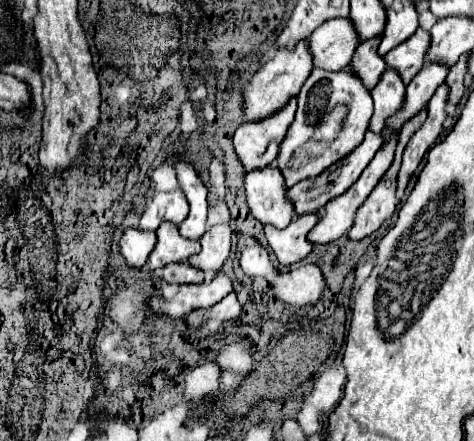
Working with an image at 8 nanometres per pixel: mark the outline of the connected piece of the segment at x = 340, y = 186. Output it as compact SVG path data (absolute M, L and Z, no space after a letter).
M366 132L366 138L364 138L364 142L350 154L350 156L346 156L344 160L340 160L338 164L334 164L332 168L328 168L328 170L324 170L324 174L322 176L318 176L318 178L312 178L312 180L304 180L304 182L298 182L296 186L292 186L290 190L288 190L288 200L292 200L292 206L294 206L294 212L298 214L298 216L302 216L302 214L310 214L310 212L316 212L316 214L320 214L322 210L324 210L324 206L330 202L330 200L334 200L334 198L338 198L340 194L344 194L358 178L360 178L360 174L362 174L362 170L368 166L368 162L374 158L374 154L378 152L378 148L382 146L382 136L380 134L374 134L374 132Z

